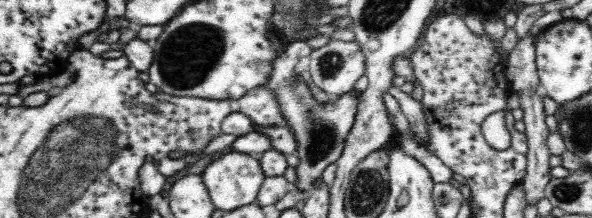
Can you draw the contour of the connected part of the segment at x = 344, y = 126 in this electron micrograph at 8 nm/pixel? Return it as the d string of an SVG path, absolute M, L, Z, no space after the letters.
M290 41L284 54L276 58L272 78L264 85L272 88L273 92L277 92L283 114L289 121L289 126L291 126L290 131L298 139L299 146L296 156L300 158L301 164L296 171L301 182L294 187L300 189L304 194L309 194L313 190L309 183L310 180L316 178L316 176L321 176L321 172L328 164L334 163L340 158L340 154L344 150L345 138L350 134L354 118L356 118L356 107L360 102L360 98L354 100L352 92L350 92L341 96L339 104L334 107L332 105L326 107L316 105L307 84L304 82L298 85L293 78L294 66L302 60L302 57L308 56L312 51L306 41Z

